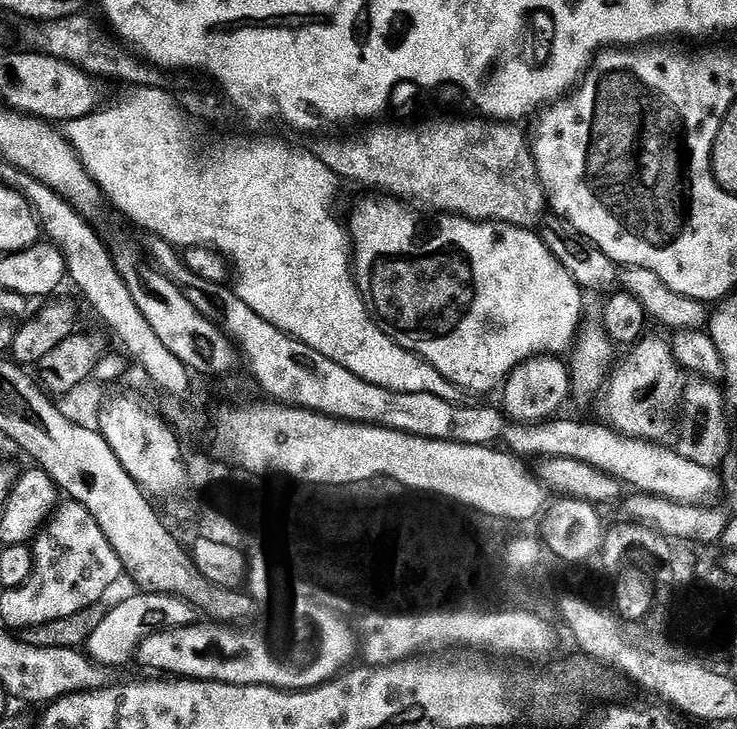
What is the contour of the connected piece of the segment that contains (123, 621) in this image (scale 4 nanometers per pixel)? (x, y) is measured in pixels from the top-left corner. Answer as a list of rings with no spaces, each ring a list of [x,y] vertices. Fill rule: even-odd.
[[[141,591],[136,596],[128,596],[121,604],[116,604],[101,620],[92,625],[92,632],[86,638],[86,652],[101,666],[122,664],[137,653],[141,642],[154,633],[170,628],[186,628],[198,620],[198,612],[182,596],[166,593]]]

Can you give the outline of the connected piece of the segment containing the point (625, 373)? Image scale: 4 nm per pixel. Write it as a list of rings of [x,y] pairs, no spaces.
[[[652,336],[641,339],[631,345],[630,353],[620,365],[611,369],[602,388],[604,401],[600,412],[604,415],[603,423],[613,433],[621,437],[632,432],[630,440],[666,446],[676,441],[676,430],[684,408],[684,389],[686,376],[680,364],[674,358],[672,345],[667,339]]]

